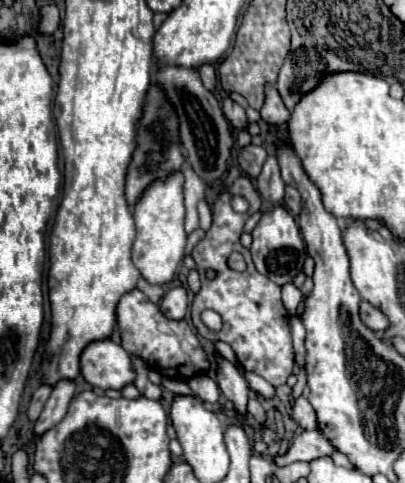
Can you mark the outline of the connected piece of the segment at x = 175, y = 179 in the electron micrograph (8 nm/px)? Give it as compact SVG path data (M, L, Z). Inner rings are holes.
M177 172L169 176L167 182L161 184L151 184L139 202L135 204L135 242L131 248L131 260L139 274L149 282L149 284L167 284L173 280L179 262L185 256L185 244L187 244L187 234L183 230L183 218L185 218L185 206L183 206L183 174Z

